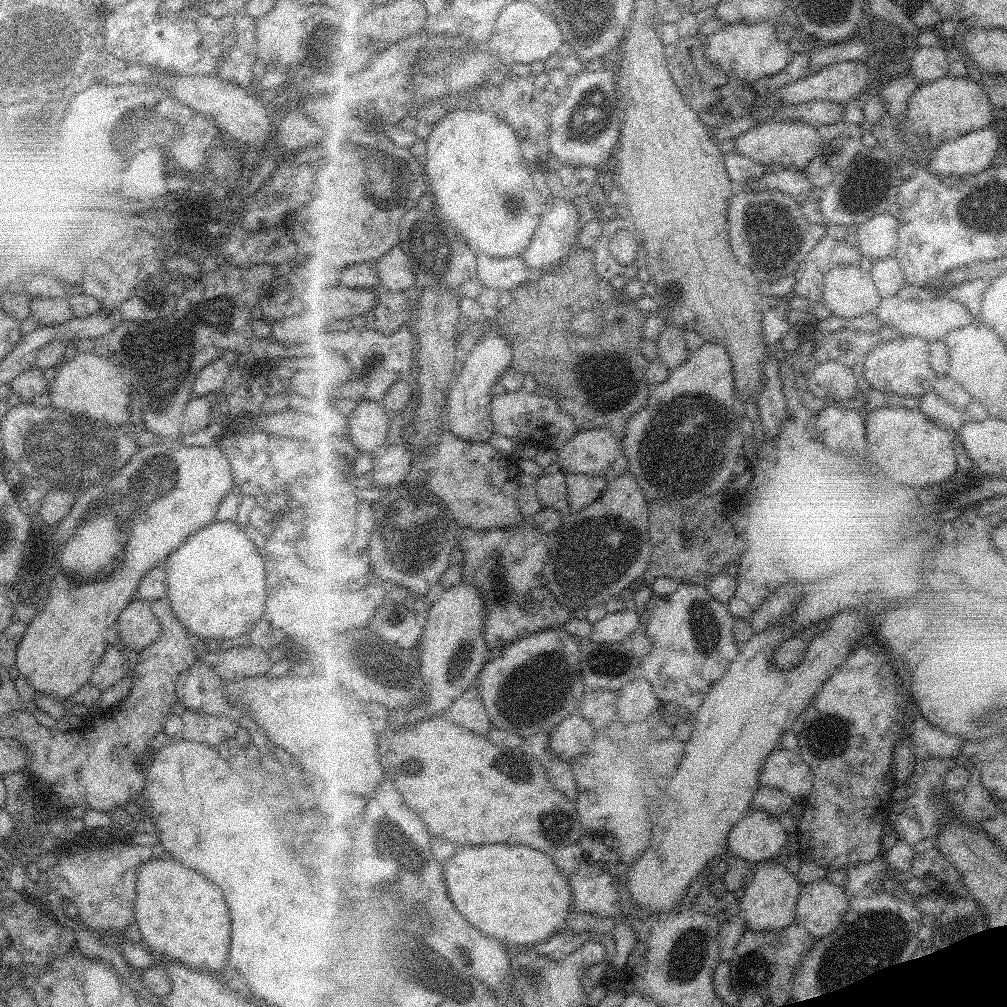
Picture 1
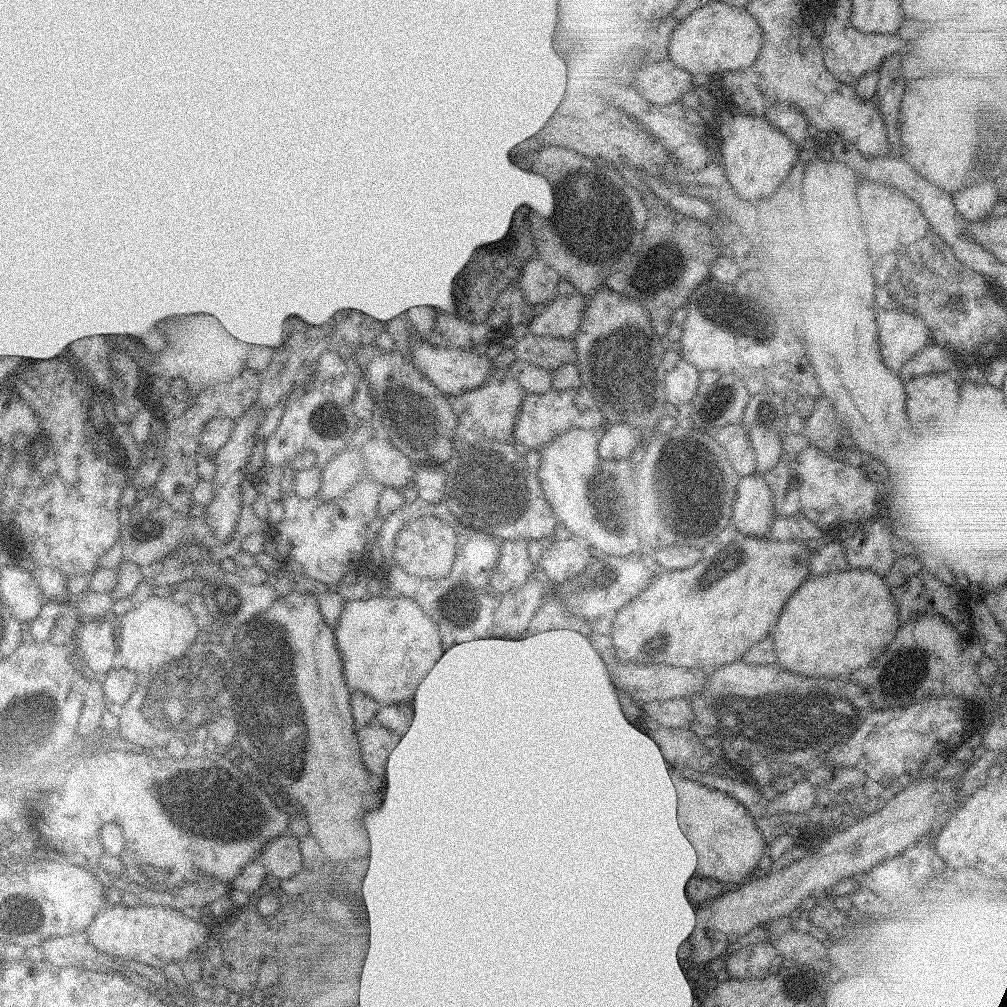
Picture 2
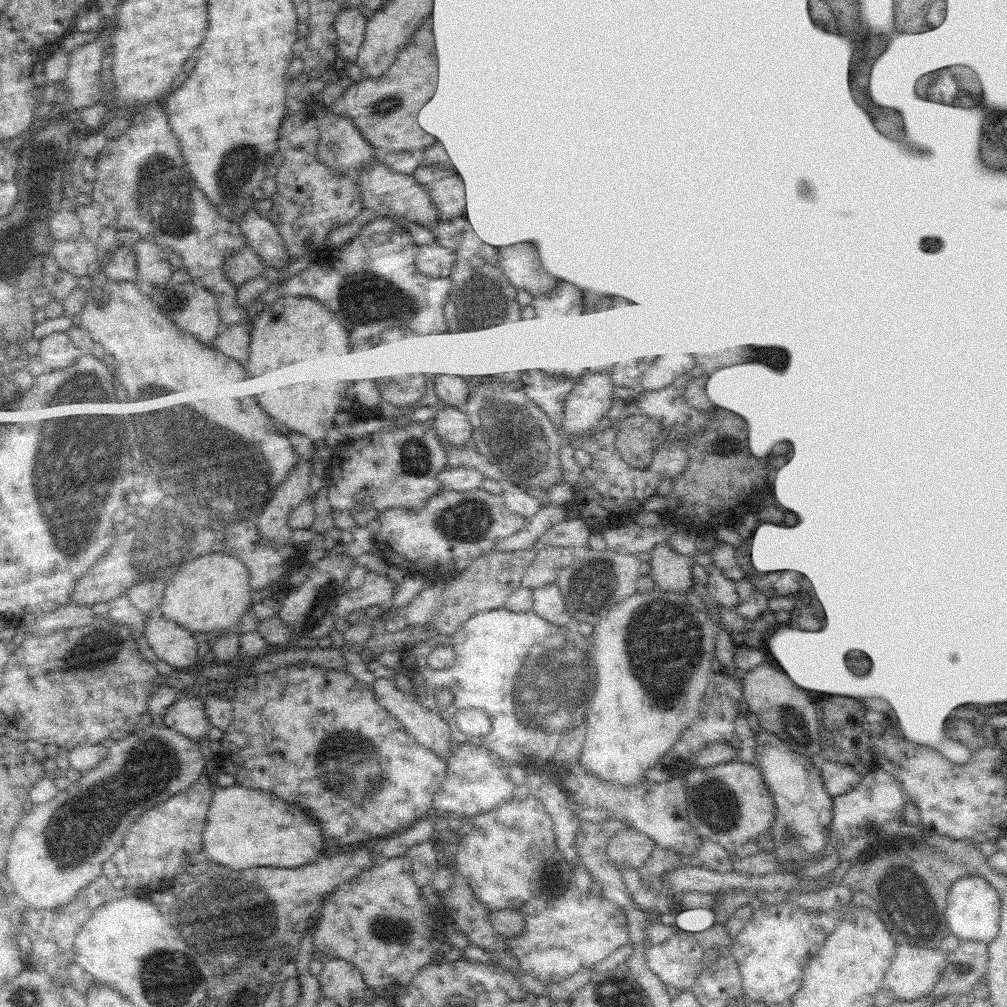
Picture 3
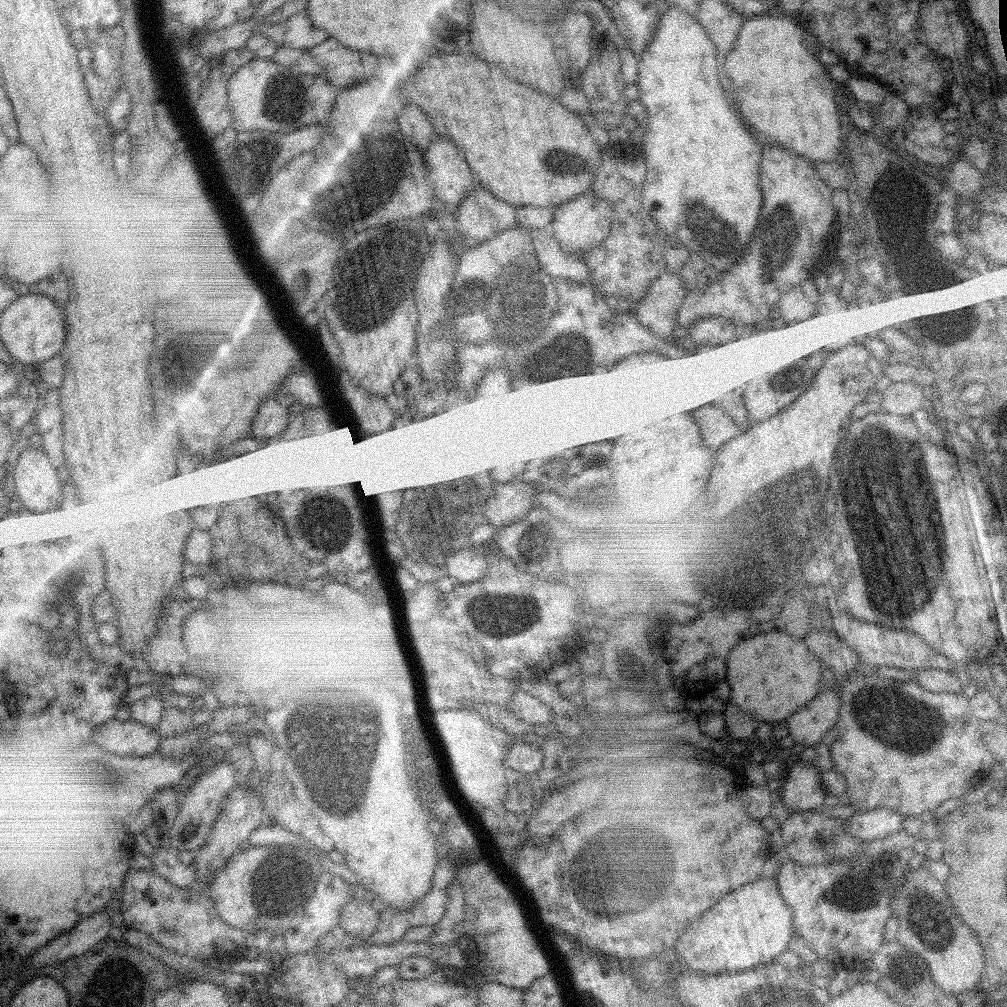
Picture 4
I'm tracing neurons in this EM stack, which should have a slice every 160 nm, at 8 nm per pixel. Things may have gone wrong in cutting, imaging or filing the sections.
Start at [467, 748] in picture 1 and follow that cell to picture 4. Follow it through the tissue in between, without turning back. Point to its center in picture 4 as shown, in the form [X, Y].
[526, 146]

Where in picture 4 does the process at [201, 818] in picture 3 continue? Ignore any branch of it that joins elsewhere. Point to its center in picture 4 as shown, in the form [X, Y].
[842, 906]

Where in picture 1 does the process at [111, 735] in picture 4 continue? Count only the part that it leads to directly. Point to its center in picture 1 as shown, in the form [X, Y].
[795, 145]

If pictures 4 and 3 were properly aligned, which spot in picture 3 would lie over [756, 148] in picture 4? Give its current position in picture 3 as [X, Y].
[176, 100]

